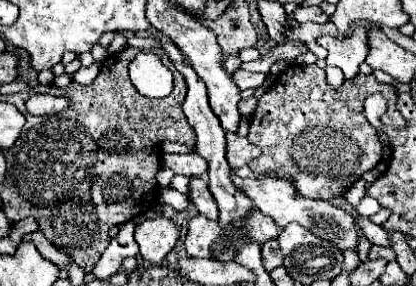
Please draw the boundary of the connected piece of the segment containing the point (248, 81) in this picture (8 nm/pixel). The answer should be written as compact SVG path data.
M238 68L238 70L232 72L232 78L234 78L234 82L236 82L236 86L240 90L246 90L246 88L258 88L258 86L262 86L266 82L268 74L256 74L256 72L248 72L248 70Z

